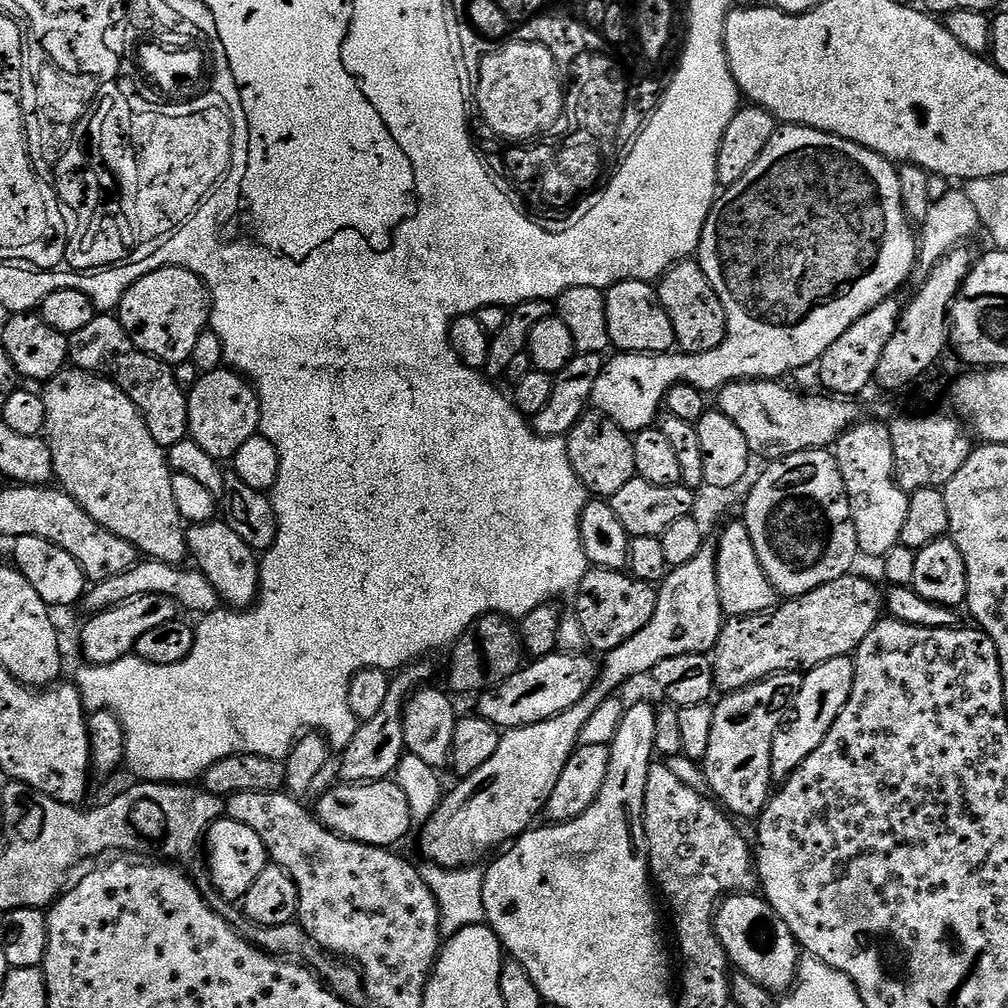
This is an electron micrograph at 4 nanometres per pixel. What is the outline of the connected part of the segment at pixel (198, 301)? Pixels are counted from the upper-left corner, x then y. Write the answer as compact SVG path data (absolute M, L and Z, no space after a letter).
M159 268L134 282L122 298L118 319L138 350L178 365L191 360L194 345L210 324L210 293L194 273L185 268Z

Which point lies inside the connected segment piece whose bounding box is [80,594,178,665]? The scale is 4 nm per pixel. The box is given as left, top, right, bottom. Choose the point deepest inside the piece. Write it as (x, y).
(108, 636)

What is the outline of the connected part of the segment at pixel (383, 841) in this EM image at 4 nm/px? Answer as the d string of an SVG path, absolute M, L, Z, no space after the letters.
M392 778L362 784L340 782L337 788L330 789L314 804L314 811L330 831L337 832L347 840L357 840L379 848L391 849L392 844L398 843L414 828L410 802L406 802L406 794L402 794L402 790Z

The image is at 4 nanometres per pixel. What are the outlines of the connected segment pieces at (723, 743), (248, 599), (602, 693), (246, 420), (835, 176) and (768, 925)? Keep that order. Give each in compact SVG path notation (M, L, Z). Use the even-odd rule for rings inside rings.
M780 672L777 676L759 680L757 684L751 684L740 692L721 695L720 701L715 701L714 726L710 729L710 750L706 750L702 767L707 787L712 787L711 795L733 817L756 818L768 807L770 793L774 788L774 738L776 731L785 723L785 713L795 705L796 695L798 690L802 690L803 681L801 673Z
M217 518L211 520L209 524L194 524L187 529L188 533L188 550L195 567L207 578L210 586L220 596L221 601L232 610L248 610L256 603L260 590L260 560L257 553L223 519Z
M705 542L686 566L669 571L668 577L658 585L654 618L650 618L634 638L626 638L622 646L603 653L596 685L582 702L574 702L570 710L546 722L510 728L501 735L494 758L463 777L459 781L461 784L445 795L438 810L419 829L420 852L425 861L440 868L466 868L480 862L487 852L495 853L511 845L537 823L536 815L545 811L566 762L581 743L580 735L586 722L590 722L598 706L616 694L614 692L627 680L635 676L647 677L654 666L666 662L666 658L695 652L711 653L726 619L718 598L716 559L717 545Z
M221 366L213 372L205 372L198 378L195 386L187 389L188 394L188 434L210 458L221 462L231 461L242 450L242 445L250 442L252 436L260 430L260 397L255 387L241 373Z
M785 124L777 127L774 138L758 154L758 162L738 178L738 182L727 185L717 195L710 214L706 218L706 226L702 230L702 238L698 249L698 263L706 274L710 286L718 294L722 306L726 310L726 338L713 352L702 354L649 354L646 352L620 352L613 360L604 365L602 374L598 374L598 382L594 382L594 394L591 407L602 413L610 422L617 424L623 432L635 434L644 428L651 428L657 423L662 409L666 404L668 391L675 384L689 384L705 394L719 393L721 388L736 380L780 380L787 372L796 372L807 364L815 365L874 306L878 306L889 298L897 295L900 287L909 283L912 269L915 268L918 253L918 236L910 223L902 206L902 186L898 186L900 177L897 165L887 160L882 154L870 150L861 144L838 138L834 134L826 134L817 128L803 128L801 124Z
M752 892L733 893L717 907L713 920L719 941L727 952L729 963L743 976L748 976L763 989L782 994L795 984L802 950L790 928L761 895Z

